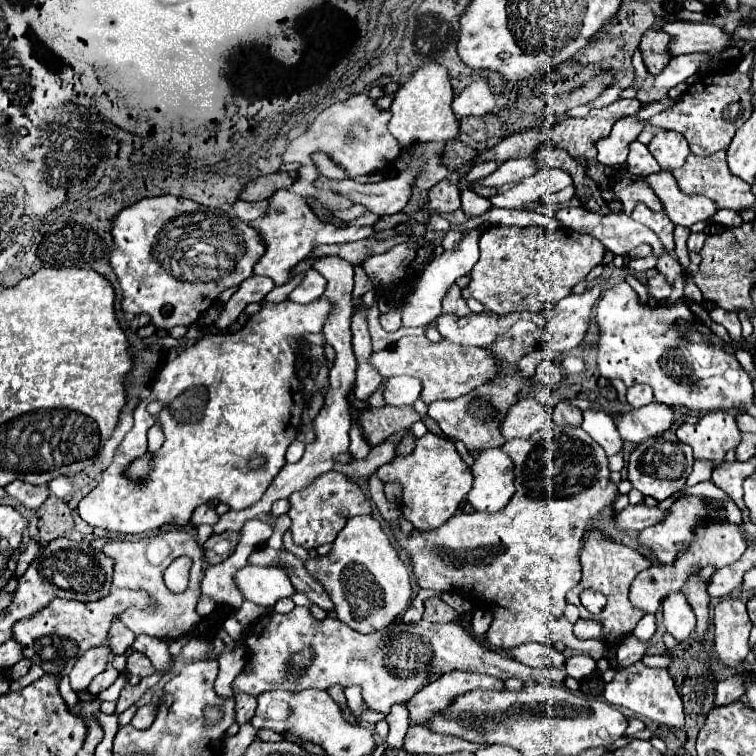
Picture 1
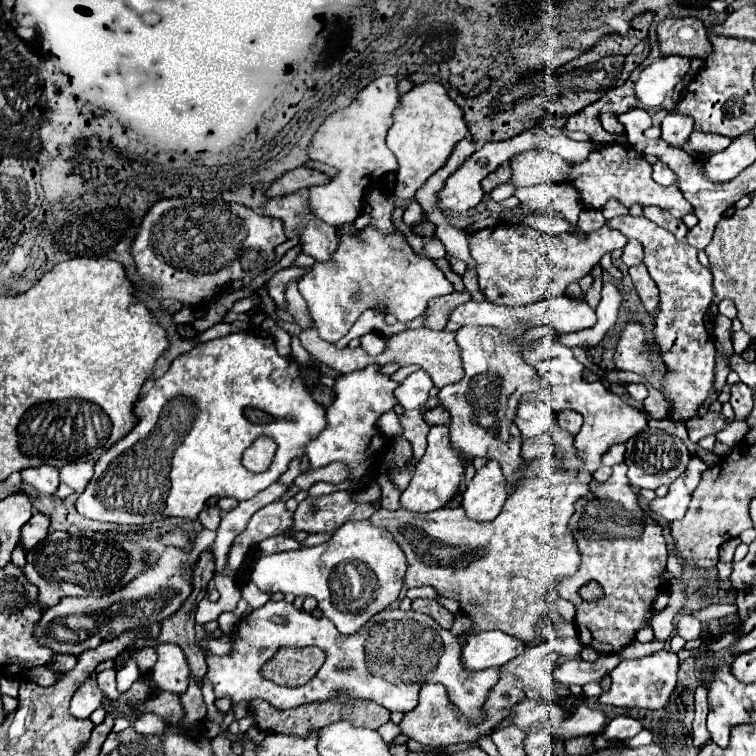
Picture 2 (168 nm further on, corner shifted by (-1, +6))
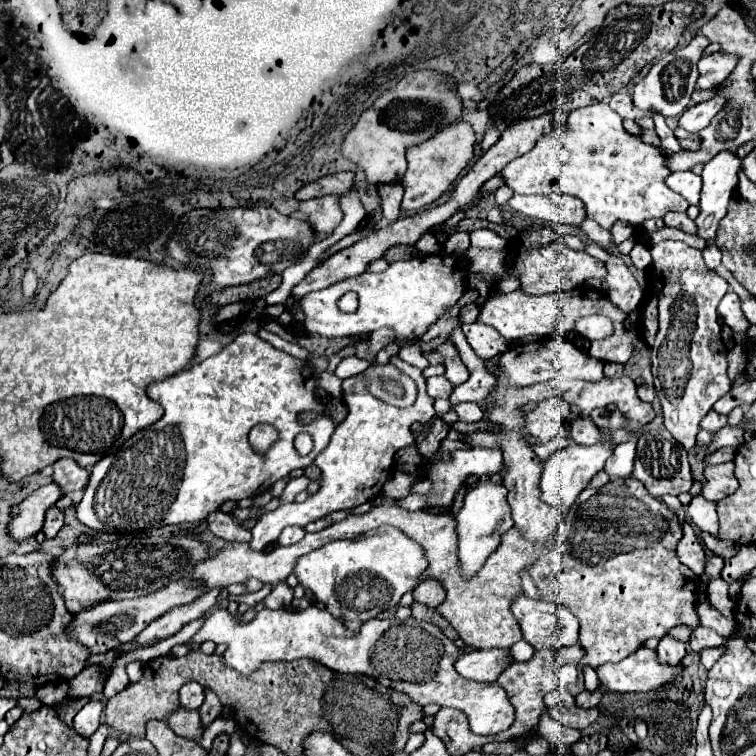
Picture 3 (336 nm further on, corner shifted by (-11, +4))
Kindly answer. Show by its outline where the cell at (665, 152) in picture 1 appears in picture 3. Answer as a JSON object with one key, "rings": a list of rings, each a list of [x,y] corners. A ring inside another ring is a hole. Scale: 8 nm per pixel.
{"rings":[[[714,96],[712,100],[706,100],[706,102],[700,102],[700,104],[694,104],[690,106],[678,120],[678,126],[688,130],[688,132],[698,132],[702,130],[704,126],[710,124],[710,120],[722,110],[722,106],[726,104],[726,96]]]}

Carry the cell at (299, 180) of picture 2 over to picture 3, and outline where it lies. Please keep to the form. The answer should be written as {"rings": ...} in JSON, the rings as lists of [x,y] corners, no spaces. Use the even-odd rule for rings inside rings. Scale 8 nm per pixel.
{"rings":[[[340,172],[340,174],[330,174],[324,176],[312,184],[306,184],[302,190],[296,192],[296,198],[302,200],[310,200],[310,198],[320,198],[320,196],[328,196],[328,194],[346,194],[350,192],[354,186],[354,172]]]}

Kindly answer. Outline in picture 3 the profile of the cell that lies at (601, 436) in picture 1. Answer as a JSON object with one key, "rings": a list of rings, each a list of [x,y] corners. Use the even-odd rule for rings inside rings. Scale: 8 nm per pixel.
{"rings":[[[624,442],[618,444],[612,452],[612,456],[606,460],[604,472],[616,480],[616,478],[630,478],[632,476],[632,466],[634,466],[634,452],[636,452],[636,442]]]}

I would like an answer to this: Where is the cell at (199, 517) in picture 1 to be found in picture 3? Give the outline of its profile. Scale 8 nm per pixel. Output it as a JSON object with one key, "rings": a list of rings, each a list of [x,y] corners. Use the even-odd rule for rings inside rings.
{"rings":[[[214,512],[208,520],[208,530],[212,534],[216,534],[218,538],[224,538],[228,542],[248,542],[251,536],[251,532],[244,530],[232,516],[224,514],[224,512]]]}

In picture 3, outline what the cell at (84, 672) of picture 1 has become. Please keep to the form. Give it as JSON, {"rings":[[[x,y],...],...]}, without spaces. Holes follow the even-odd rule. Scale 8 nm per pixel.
{"rings":[[[88,702],[74,716],[74,730],[76,730],[76,734],[80,734],[82,738],[90,738],[98,730],[98,726],[100,726],[102,710],[104,710],[104,706],[100,702]]]}

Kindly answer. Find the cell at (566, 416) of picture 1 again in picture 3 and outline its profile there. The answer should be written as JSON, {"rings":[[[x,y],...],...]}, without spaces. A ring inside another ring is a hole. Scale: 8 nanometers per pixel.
{"rings":[[[578,416],[576,420],[570,422],[570,436],[576,444],[586,444],[586,446],[602,442],[602,432],[588,416],[584,416],[584,418]]]}

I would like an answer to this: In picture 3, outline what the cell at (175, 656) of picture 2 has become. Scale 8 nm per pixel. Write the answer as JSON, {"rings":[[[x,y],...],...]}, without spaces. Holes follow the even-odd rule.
{"rings":[[[188,682],[180,688],[180,706],[184,710],[198,710],[204,702],[204,688],[196,682]]]}

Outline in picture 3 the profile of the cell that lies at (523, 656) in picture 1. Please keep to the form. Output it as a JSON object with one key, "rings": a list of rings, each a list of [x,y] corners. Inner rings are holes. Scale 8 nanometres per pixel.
{"rings":[[[472,650],[462,652],[456,660],[456,670],[460,676],[476,682],[494,682],[506,666],[510,666],[512,658],[508,650]]]}

